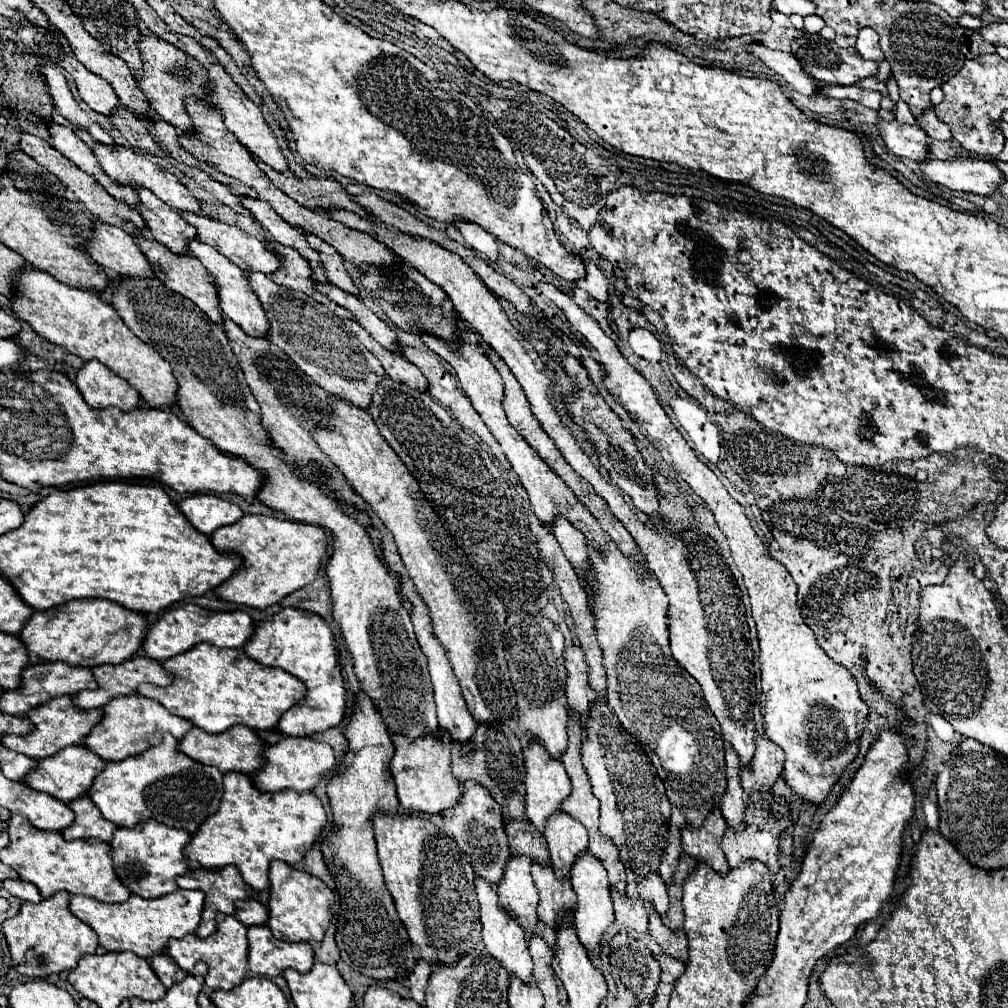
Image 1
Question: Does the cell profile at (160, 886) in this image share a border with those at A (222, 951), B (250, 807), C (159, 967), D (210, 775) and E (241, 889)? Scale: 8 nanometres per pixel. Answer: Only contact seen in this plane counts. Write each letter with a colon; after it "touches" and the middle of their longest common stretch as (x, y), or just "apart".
A: apart
B: touches (185, 854)
C: apart
D: touches (158, 822)
E: touches (179, 876)

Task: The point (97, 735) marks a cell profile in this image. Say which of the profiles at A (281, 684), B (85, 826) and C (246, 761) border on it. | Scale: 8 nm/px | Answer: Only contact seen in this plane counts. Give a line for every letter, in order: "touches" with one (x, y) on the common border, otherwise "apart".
A: touches (166, 708)
B: apart
C: touches (186, 733)

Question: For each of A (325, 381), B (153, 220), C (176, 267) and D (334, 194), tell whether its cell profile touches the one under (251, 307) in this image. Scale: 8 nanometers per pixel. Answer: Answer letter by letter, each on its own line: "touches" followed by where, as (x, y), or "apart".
A: touches (259, 301)
B: touches (185, 242)
C: touches (212, 278)
D: apart

